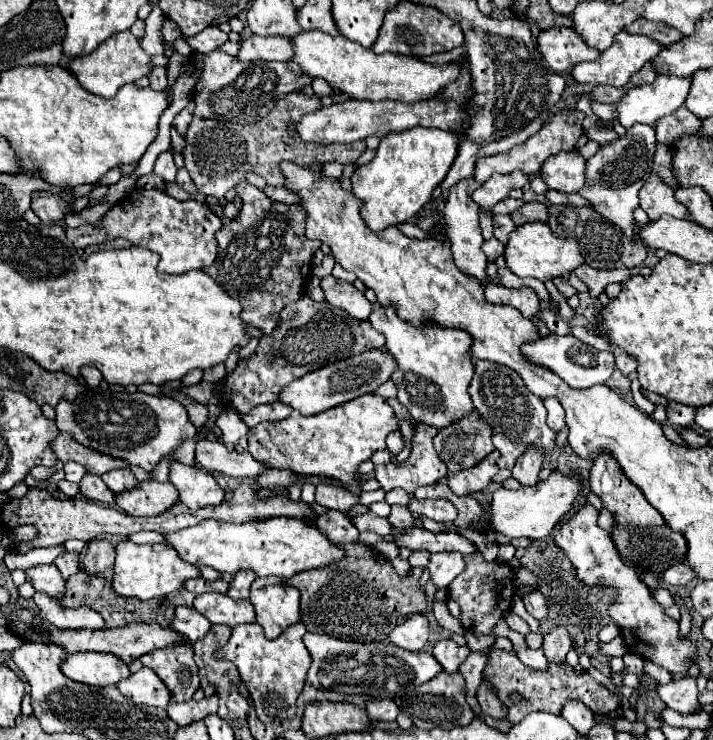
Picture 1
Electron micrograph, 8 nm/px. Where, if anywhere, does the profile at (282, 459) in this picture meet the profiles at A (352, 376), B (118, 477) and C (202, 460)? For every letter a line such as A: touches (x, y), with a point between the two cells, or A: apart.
A: touches (333, 406)
B: apart
C: touches (252, 456)

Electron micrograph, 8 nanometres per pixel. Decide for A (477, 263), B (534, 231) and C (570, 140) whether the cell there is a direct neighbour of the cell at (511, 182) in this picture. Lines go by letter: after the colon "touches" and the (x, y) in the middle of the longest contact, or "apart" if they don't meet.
A: touches (474, 200)
B: apart
C: touches (507, 173)

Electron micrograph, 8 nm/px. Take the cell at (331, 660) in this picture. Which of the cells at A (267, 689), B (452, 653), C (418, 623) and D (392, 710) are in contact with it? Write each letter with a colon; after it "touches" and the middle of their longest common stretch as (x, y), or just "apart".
A: touches (310, 656)
B: touches (436, 660)
C: touches (403, 648)
D: touches (384, 697)

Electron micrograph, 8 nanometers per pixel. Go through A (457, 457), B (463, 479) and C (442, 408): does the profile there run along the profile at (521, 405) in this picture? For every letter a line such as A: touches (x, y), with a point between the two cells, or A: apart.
A: touches (485, 420)
B: apart
C: touches (469, 394)

